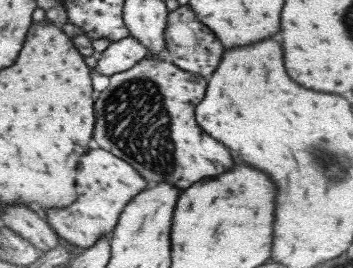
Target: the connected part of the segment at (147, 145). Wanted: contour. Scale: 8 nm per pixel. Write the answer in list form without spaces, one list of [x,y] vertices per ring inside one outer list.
[[[130,36],[109,43],[97,56],[96,66],[90,69],[91,71],[108,76],[109,80],[108,86],[96,93],[93,99],[96,122],[94,122],[92,138],[102,150],[126,160],[140,176],[144,176],[144,180],[148,182],[148,188],[165,182],[173,184],[177,190],[182,190],[182,188],[188,188],[192,182],[197,183],[198,180],[212,178],[232,168],[228,150],[222,144],[218,144],[218,140],[212,140],[210,136],[206,136],[194,122],[194,106],[202,100],[207,85],[204,77],[180,70],[168,59],[147,57],[146,47]]]

